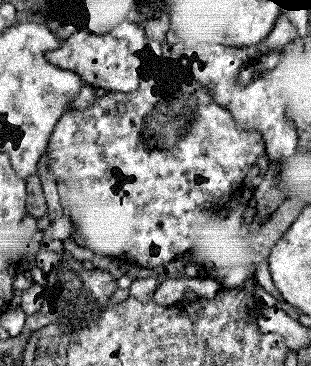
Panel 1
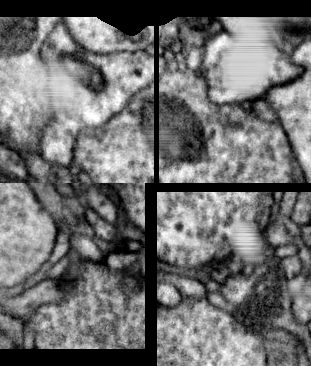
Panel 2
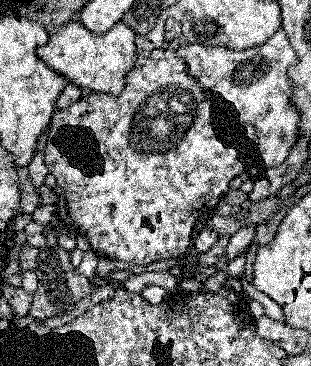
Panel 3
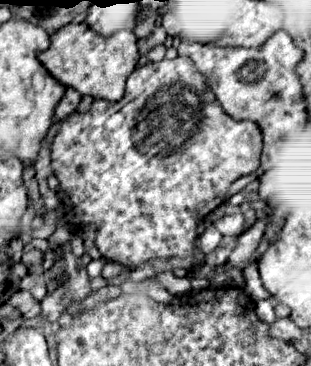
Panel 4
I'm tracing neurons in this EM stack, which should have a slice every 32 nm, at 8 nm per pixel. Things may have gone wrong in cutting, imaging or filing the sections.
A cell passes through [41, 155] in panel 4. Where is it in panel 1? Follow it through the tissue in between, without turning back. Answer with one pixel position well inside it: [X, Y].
[60, 228]

